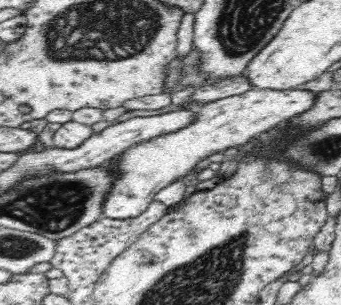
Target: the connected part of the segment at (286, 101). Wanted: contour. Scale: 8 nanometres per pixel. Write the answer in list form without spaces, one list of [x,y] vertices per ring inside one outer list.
[[[251,88],[249,91],[239,95],[232,95],[211,103],[197,106],[193,109],[193,119],[171,133],[157,135],[153,139],[139,141],[119,155],[115,155],[107,162],[107,172],[111,174],[111,185],[105,193],[105,199],[101,203],[101,213],[104,217],[111,219],[129,219],[141,215],[148,205],[154,200],[155,195],[170,183],[183,179],[188,173],[197,171],[197,164],[207,159],[214,153],[221,153],[232,147],[247,145],[258,138],[266,135],[267,132],[277,128],[279,125],[295,118],[295,115],[307,111],[315,103],[315,93],[305,90],[291,88],[288,90],[267,90]]]

